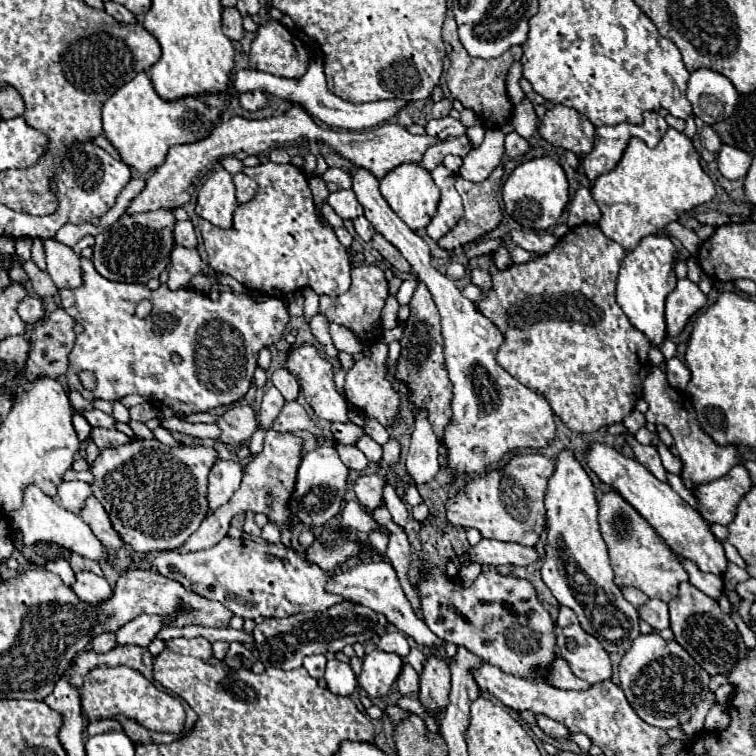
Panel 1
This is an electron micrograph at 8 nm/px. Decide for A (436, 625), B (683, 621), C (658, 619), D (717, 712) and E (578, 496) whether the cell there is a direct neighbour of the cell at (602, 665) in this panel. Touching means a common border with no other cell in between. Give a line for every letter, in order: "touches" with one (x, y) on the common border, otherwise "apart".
A: touches (555, 641)
B: apart
C: apart
D: apart
E: touches (594, 636)

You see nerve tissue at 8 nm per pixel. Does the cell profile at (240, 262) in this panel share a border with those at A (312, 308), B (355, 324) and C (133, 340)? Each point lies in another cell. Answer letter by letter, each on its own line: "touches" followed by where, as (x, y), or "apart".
A: touches (313, 290)
B: touches (348, 287)
C: touches (273, 296)

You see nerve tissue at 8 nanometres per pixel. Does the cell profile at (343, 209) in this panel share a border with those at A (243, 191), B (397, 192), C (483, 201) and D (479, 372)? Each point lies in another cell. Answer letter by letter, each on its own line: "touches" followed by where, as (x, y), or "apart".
A: apart
B: apart
C: apart
D: touches (358, 201)

